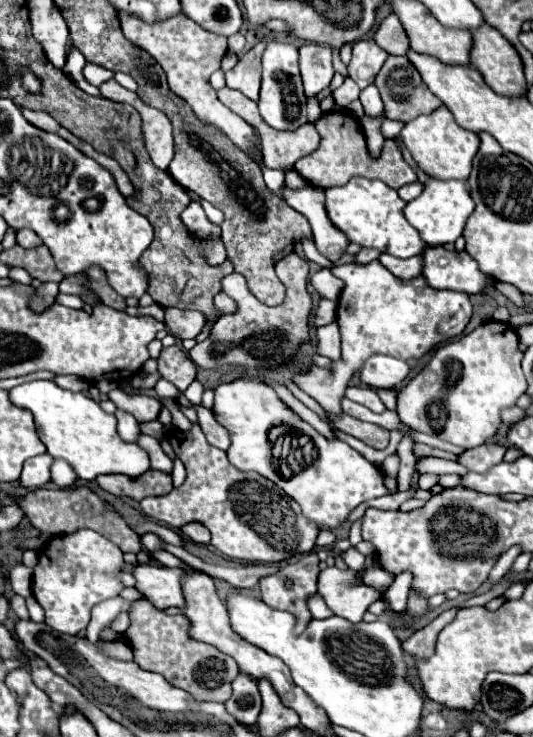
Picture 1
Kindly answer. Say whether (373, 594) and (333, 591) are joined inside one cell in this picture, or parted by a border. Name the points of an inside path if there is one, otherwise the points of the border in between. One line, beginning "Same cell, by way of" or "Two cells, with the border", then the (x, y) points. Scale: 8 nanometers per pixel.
Same cell, by way of (352, 604), (333, 594)

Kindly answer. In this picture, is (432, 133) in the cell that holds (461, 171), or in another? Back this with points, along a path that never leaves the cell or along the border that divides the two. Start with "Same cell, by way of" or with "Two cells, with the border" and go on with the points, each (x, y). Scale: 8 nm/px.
Same cell, by way of (455, 155), (433, 131)

